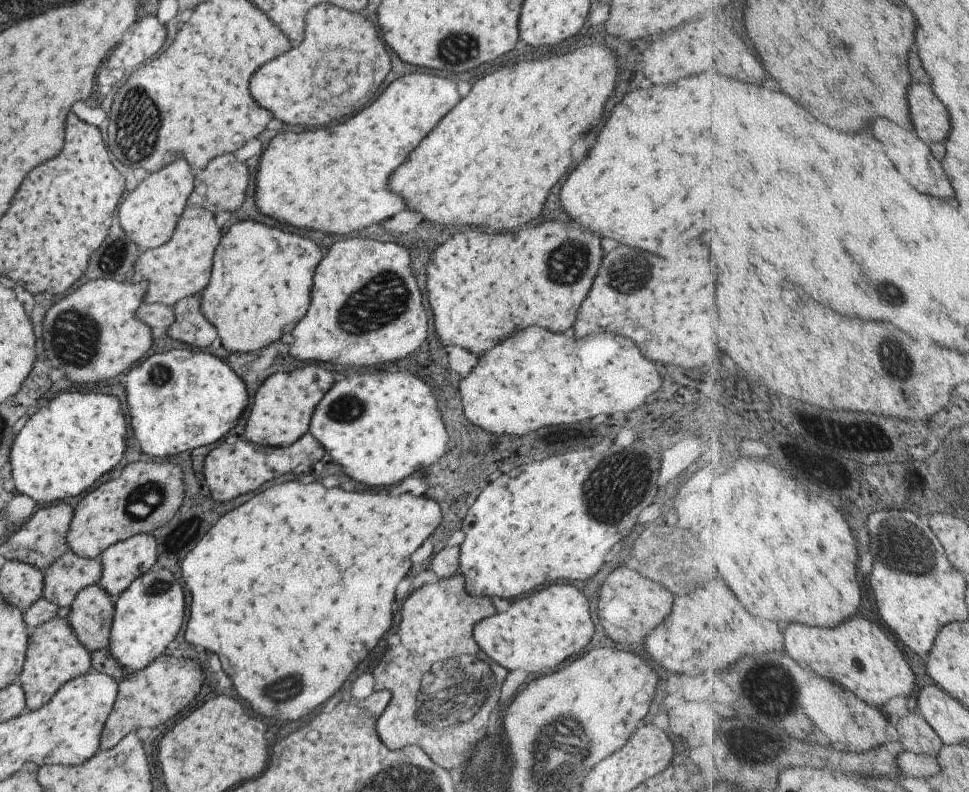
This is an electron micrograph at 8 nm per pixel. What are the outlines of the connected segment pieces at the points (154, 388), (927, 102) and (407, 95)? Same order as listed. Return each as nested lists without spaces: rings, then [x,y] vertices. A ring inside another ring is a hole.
[[[183,348],[153,353],[126,372],[122,382],[129,424],[140,451],[153,458],[167,458],[217,442],[237,424],[247,406],[241,374],[235,374],[226,362],[205,352]]]
[[[925,84],[911,86],[911,118],[917,134],[929,142],[945,142],[951,132],[951,118],[945,104]]]
[[[413,72],[390,82],[367,108],[341,124],[303,132],[279,132],[263,150],[257,166],[255,206],[263,216],[269,216],[281,224],[321,230],[332,235],[345,236],[371,224],[381,224],[403,208],[403,200],[387,190],[387,176],[397,168],[397,164],[406,160],[407,152],[410,153],[457,102],[459,92],[451,80],[425,72]]]

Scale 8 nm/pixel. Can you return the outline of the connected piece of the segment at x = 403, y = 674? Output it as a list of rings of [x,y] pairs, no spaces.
[[[459,572],[423,584],[403,602],[397,636],[392,638],[372,671],[375,680],[373,690],[387,689],[390,692],[389,702],[374,724],[379,740],[389,750],[417,745],[435,764],[452,774],[464,766],[472,746],[487,734],[488,718],[507,673],[475,646],[472,637],[473,625],[495,613],[491,598],[476,597],[464,589],[464,576]]]

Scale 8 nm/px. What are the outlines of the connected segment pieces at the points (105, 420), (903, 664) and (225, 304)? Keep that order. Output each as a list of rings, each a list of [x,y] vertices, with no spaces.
[[[63,392],[26,419],[11,443],[8,462],[11,466],[9,477],[14,484],[13,490],[27,495],[35,502],[57,502],[57,498],[63,500],[77,496],[91,488],[121,460],[126,438],[127,424],[117,398],[99,392]]]
[[[851,618],[839,628],[815,628],[807,624],[791,624],[785,632],[787,652],[803,669],[811,670],[833,683],[845,686],[868,704],[881,707],[893,698],[913,694],[917,678],[905,660],[903,650],[887,632],[867,618]]]
[[[237,222],[227,228],[215,247],[210,277],[199,292],[199,312],[215,330],[217,341],[227,352],[253,352],[291,332],[296,322],[303,318],[310,301],[311,278],[321,252],[311,240],[293,232],[283,232],[259,222]]]

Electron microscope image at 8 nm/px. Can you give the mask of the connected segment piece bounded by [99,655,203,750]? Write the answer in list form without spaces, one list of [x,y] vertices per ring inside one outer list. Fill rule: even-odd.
[[[159,655],[147,666],[125,675],[117,685],[117,692],[111,712],[107,715],[99,737],[99,748],[111,748],[119,740],[137,728],[155,728],[183,708],[195,698],[203,684],[203,674],[193,660],[178,660],[175,657]]]

